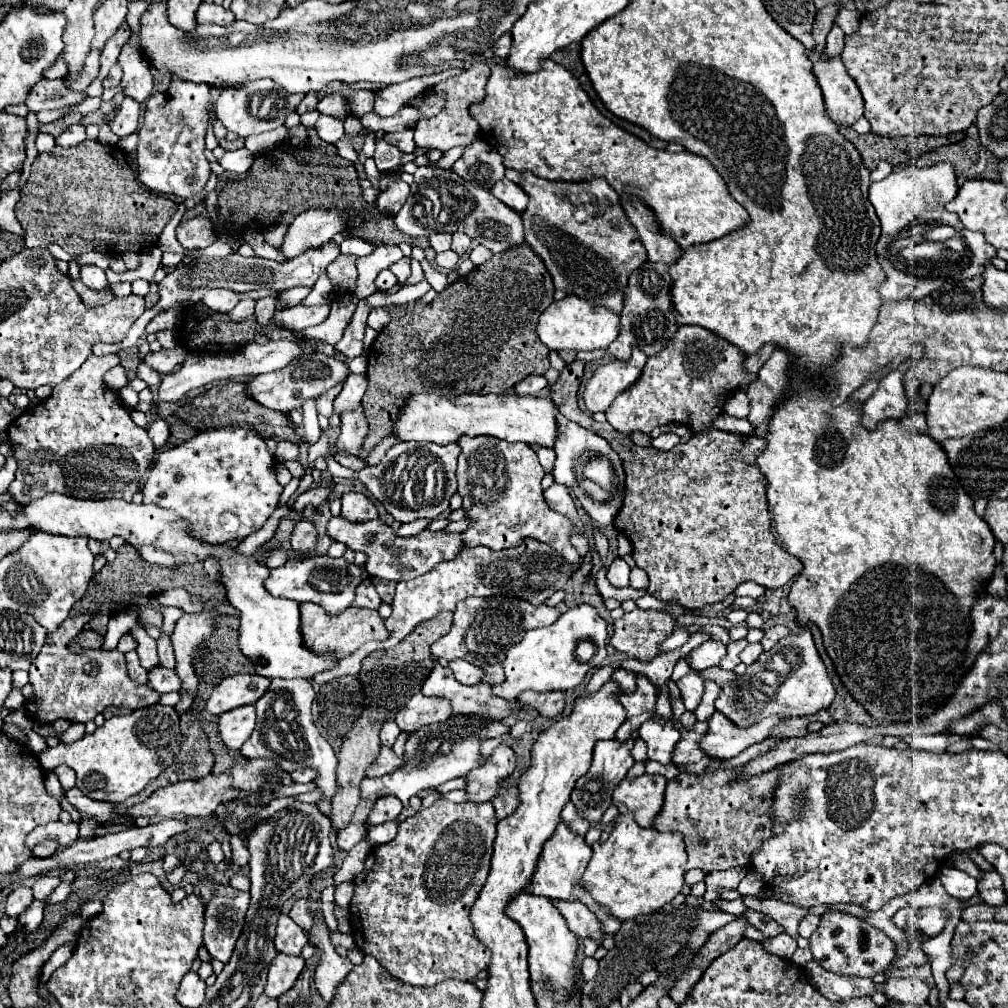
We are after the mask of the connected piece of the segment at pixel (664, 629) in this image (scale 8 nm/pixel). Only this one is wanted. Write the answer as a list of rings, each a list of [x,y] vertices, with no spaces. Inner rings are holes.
[[[632,610],[614,620],[610,646],[646,664],[662,654],[660,644],[672,634],[674,618],[660,610]]]

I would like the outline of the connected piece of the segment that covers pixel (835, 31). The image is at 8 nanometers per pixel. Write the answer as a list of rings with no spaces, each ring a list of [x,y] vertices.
[[[834,24],[832,30],[830,30],[830,34],[828,34],[828,38],[826,38],[824,56],[836,56],[836,54],[840,54],[842,48],[844,48],[844,36],[846,34],[842,32],[842,28],[838,24]]]

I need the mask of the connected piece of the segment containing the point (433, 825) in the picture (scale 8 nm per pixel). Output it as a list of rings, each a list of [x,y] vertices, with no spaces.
[[[436,800],[430,808],[422,808],[418,810],[414,816],[406,818],[404,822],[398,824],[398,834],[392,842],[376,846],[370,856],[366,858],[366,866],[364,870],[352,880],[354,882],[354,896],[350,902],[350,926],[352,926],[352,934],[356,940],[356,948],[362,950],[364,954],[374,956],[394,978],[412,984],[412,986],[434,986],[438,982],[456,978],[456,980],[474,980],[476,974],[480,970],[486,970],[490,966],[490,950],[476,938],[474,934],[474,926],[470,922],[470,908],[476,902],[482,884],[486,882],[488,870],[490,870],[490,858],[492,858],[492,844],[496,838],[496,812],[494,806],[490,802],[482,802],[482,804],[474,804],[474,802],[466,802],[466,804],[454,804],[448,800]]]

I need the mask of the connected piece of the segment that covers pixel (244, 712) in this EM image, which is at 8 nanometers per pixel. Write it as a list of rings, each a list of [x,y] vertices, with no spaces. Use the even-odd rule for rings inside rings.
[[[246,704],[246,706],[240,706],[240,708],[234,708],[234,710],[228,710],[226,714],[220,716],[218,720],[218,732],[220,732],[220,738],[222,742],[232,748],[232,750],[238,750],[252,734],[256,722],[256,710],[252,704]]]

